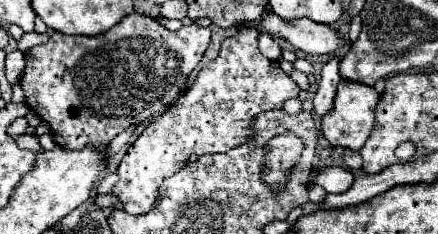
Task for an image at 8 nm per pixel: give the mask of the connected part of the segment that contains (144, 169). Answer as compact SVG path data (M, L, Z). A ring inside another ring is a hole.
M244 27L222 43L218 57L204 67L188 91L160 117L156 117L142 135L128 147L118 165L118 183L112 187L124 211L130 215L148 213L166 177L180 171L190 155L226 153L244 145L252 137L252 121L260 113L282 109L286 99L298 97L300 87L280 69L278 61L266 59L258 51L258 29Z

